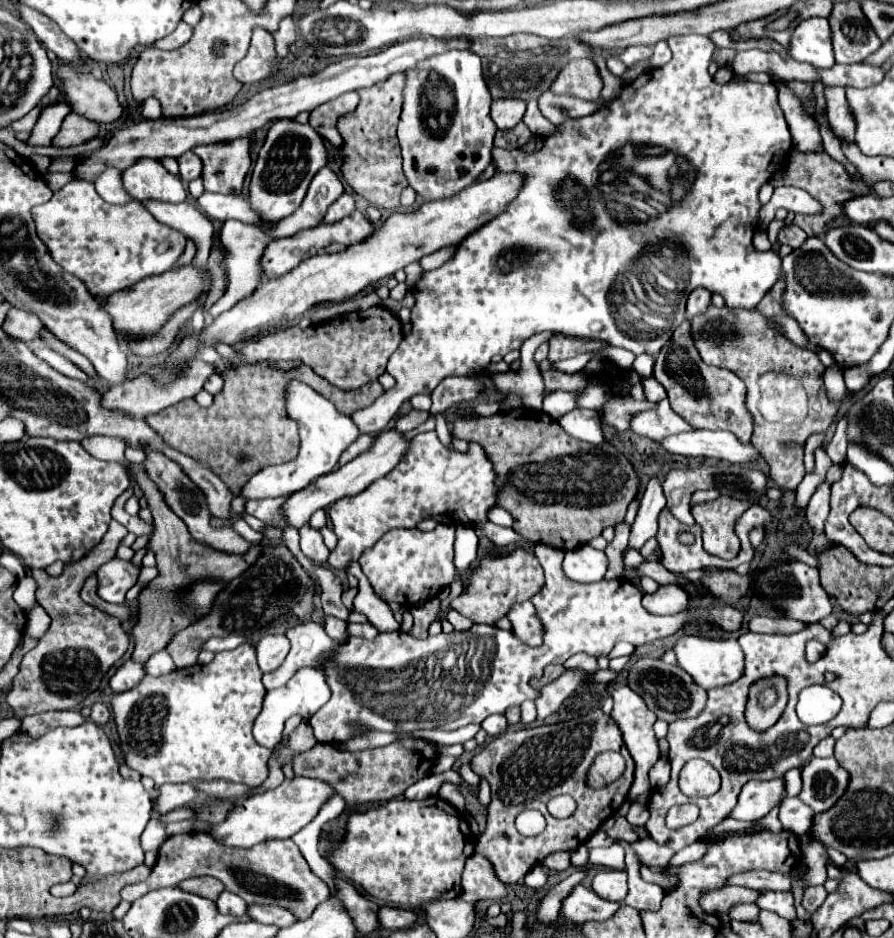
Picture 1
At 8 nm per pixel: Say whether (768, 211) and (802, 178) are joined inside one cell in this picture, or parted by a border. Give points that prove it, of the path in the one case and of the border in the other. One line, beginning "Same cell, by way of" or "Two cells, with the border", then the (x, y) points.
Two cells, with the border (775, 186), (791, 185), (792, 187), (800, 188), (801, 190), (808, 192), (816, 201), (820, 202), (821, 209), (819, 213), (796, 214)

